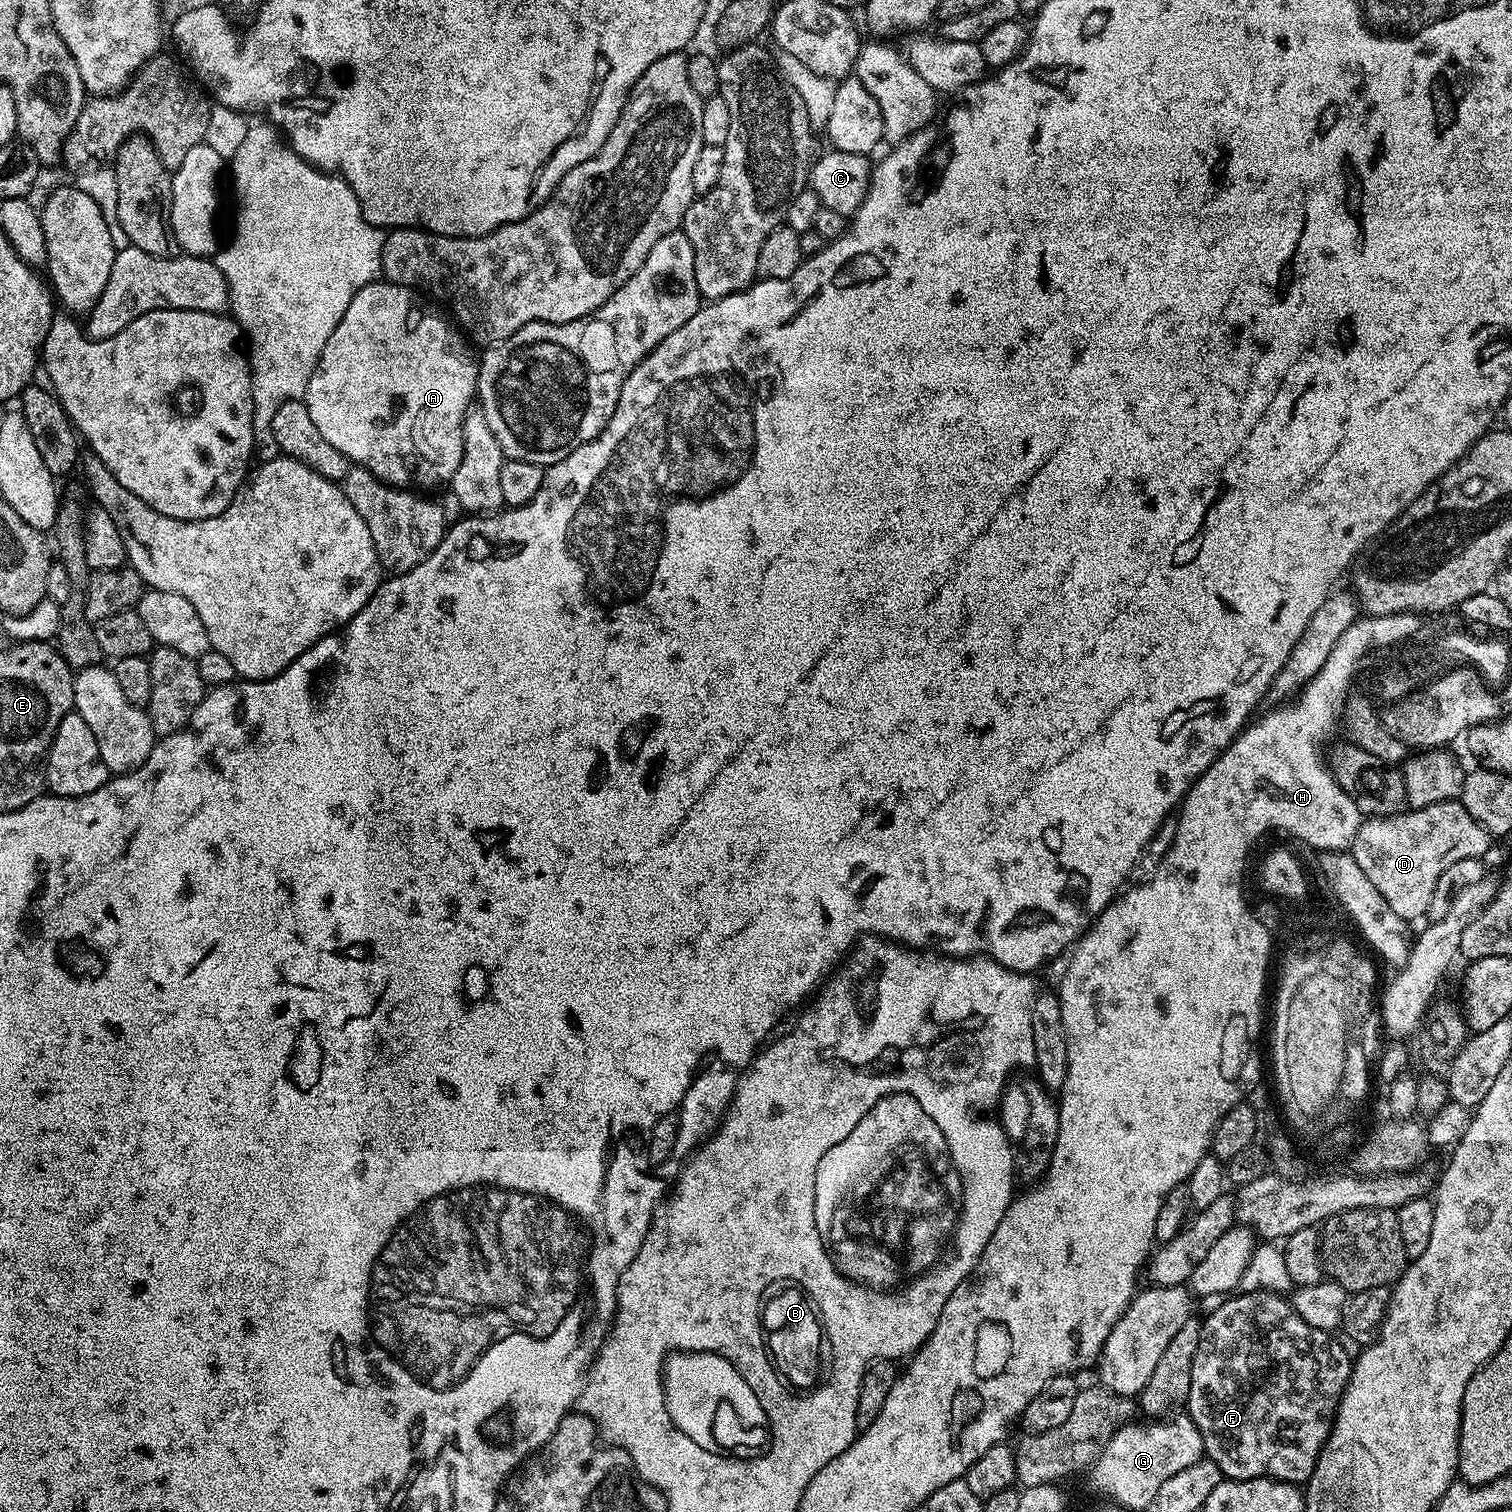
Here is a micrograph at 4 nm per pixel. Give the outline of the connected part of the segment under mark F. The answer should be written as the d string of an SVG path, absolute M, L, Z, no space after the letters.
M1276 1290L1232 1294L1218 1310L1203 1317L1198 1354L1194 1354L1190 1374L1186 1415L1198 1426L1207 1459L1216 1463L1221 1477L1253 1480L1268 1476L1304 1486L1316 1469L1322 1446L1328 1441L1332 1417L1348 1385L1353 1361L1335 1335L1304 1322L1280 1294Z

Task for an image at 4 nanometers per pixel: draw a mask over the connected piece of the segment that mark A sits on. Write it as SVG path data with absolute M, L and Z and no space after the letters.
M383 278L362 286L362 290L358 290L358 294L354 294L350 306L346 306L346 314L342 314L342 322L338 322L338 326L334 326L334 334L330 334L330 338L310 374L310 382L306 386L306 394L303 399L306 410L310 410L310 418L313 420L314 426L318 426L318 434L322 434L322 438L326 438L326 442L330 442L330 446L334 446L334 450L342 450L344 457L353 465L370 470L370 474L374 474L385 484L405 490L428 490L424 488L436 488L439 484L447 485L451 481L453 474L462 462L462 446L464 445L462 430L464 429L464 419L467 418L470 411L468 403L471 400L473 403L474 397L477 395L477 353L474 354L468 349L469 341L466 339L465 333L447 315L444 317L439 316L436 312L431 312L419 298L421 299L413 289L404 288L401 284L389 284Z

